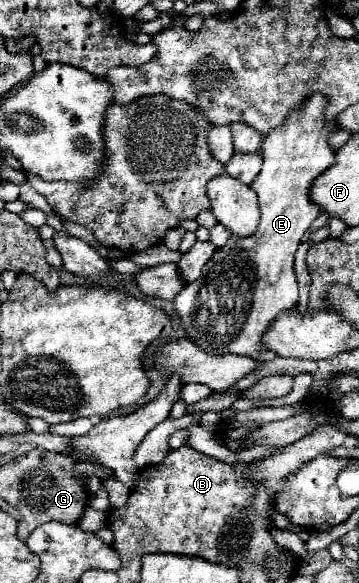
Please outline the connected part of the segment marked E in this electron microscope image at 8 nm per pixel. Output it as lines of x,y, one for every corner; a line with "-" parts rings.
321,92
311,94
309,98
305,98
305,104
299,104
287,114
285,122
279,128
271,130
263,138
263,168
257,174
257,178
251,182
251,188
257,192
259,206
261,206
259,230
251,238
231,236
231,240
223,248
219,248
205,264
201,278
187,284
173,300
175,312
183,320
183,328
189,340
205,348
205,352
241,354
263,362
269,362
277,356
275,352
263,350
259,346
259,338
279,312
289,310
297,304
297,280
293,272
293,254
301,244
305,230
321,212
321,208
315,202
311,202
309,188
313,180
337,160
337,152
335,148
331,148
329,138
331,134
339,132
339,126
337,126
337,118
325,120
327,104
329,98
325,94

